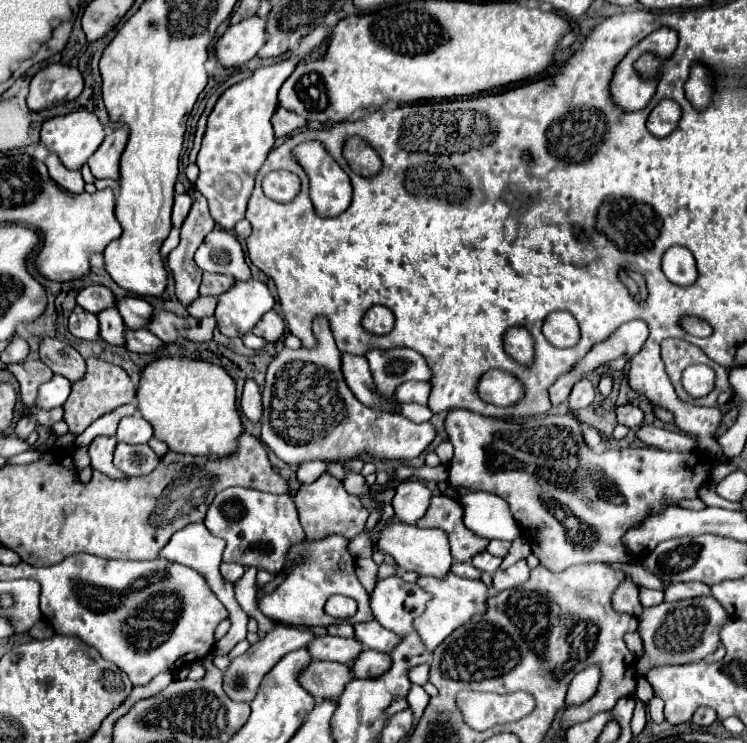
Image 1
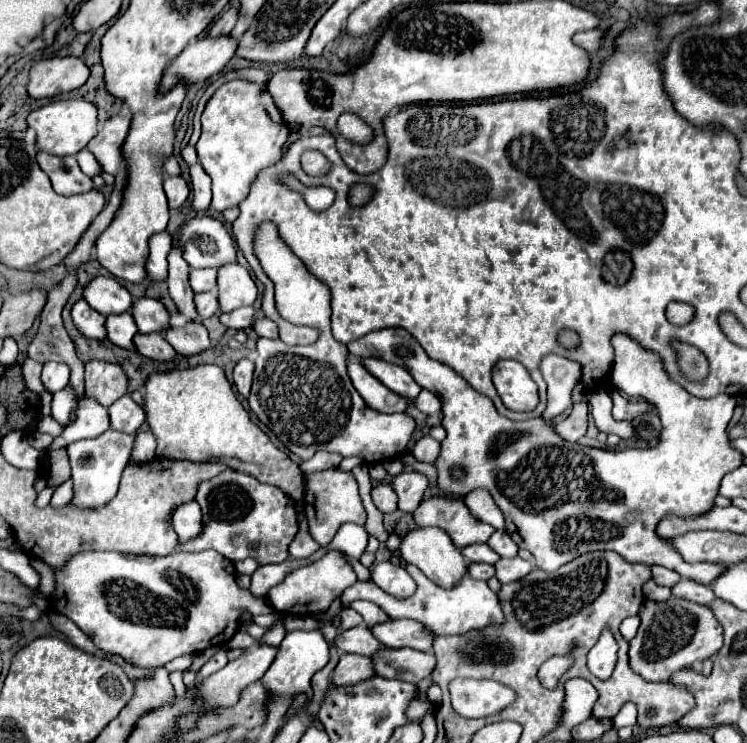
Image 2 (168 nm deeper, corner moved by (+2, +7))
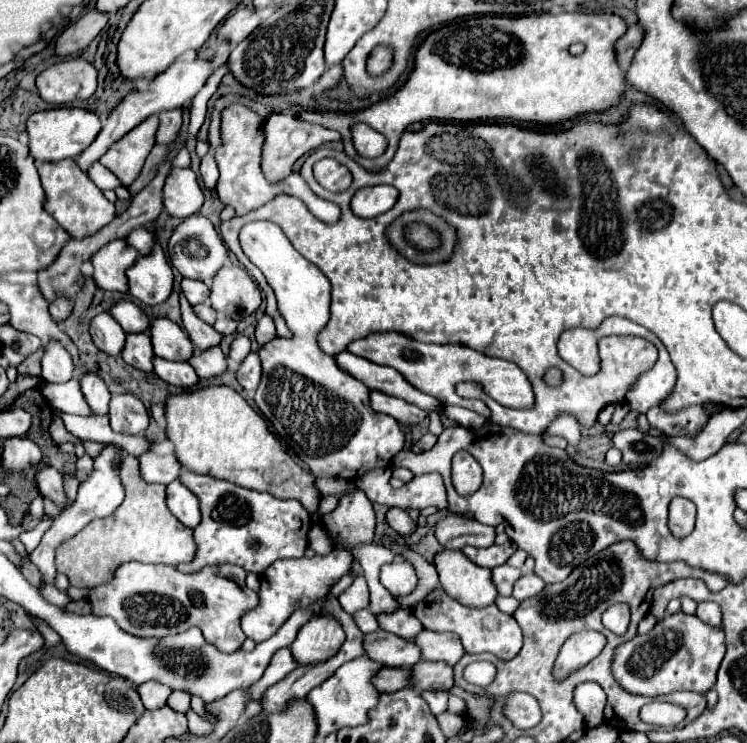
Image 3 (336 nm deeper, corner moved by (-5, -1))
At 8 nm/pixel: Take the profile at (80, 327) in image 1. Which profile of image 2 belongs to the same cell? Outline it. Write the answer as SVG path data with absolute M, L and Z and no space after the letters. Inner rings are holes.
M80 299L72 307L72 321L74 321L76 329L90 339L104 339L106 337L106 327L104 327L106 317L102 313L94 311L84 299Z

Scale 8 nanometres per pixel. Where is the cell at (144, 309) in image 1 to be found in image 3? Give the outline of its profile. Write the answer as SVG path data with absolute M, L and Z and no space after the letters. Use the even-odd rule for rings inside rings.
M155 319L151 323L151 341L155 355L167 361L189 361L195 347L187 333L169 319Z

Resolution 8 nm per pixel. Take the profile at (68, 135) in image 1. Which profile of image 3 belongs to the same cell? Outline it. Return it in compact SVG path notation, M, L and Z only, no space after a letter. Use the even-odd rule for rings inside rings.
M59 107L47 109L29 115L27 119L27 133L29 133L29 153L37 161L61 161L69 157L79 157L97 137L101 131L99 117L81 107Z

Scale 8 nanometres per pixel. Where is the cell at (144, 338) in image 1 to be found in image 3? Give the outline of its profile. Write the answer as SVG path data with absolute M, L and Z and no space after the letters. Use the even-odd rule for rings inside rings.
M155 357L153 365L155 365L157 377L161 377L169 385L189 389L189 387L199 383L199 377L197 377L197 373L193 371L193 367L189 363L183 363L183 361L165 361L161 357Z

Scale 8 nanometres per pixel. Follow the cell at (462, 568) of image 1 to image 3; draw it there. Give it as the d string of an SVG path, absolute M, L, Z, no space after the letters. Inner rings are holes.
M499 565L493 569L493 583L501 595L511 595L515 581L523 575L521 569L515 569L511 565Z

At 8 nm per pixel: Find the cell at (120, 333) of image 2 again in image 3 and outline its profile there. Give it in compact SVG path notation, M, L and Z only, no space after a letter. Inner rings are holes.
M133 333L133 335L127 335L127 341L125 341L125 347L123 347L123 353L121 353L123 361L127 365L133 365L135 369L141 369L145 373L151 373L153 371L153 347L151 347L151 339L147 333Z

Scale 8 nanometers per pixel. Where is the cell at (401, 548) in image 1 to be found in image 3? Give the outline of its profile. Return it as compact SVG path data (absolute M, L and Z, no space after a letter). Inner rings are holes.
M439 551L435 555L435 567L443 591L459 603L475 609L495 603L499 593L491 581L491 569L475 565L461 551Z

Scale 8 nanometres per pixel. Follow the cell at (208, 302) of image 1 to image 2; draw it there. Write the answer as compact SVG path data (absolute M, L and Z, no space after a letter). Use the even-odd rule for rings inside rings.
M208 291L208 293L196 293L194 295L194 303L196 303L196 309L198 309L198 315L204 319L204 317L212 317L218 309L218 297L216 297L216 291Z

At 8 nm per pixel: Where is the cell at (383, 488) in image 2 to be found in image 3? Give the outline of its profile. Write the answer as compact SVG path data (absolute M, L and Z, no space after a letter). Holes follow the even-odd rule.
M397 507L389 509L387 521L389 521L389 525L391 525L397 533L401 533L401 535L409 535L409 533L413 533L413 531L417 529L417 523L415 523L403 509L397 509Z

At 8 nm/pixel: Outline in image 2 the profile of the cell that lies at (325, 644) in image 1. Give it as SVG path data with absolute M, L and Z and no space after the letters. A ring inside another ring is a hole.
M352 627L342 631L334 637L334 645L344 653L358 653L358 655L374 655L380 643L374 639L368 627Z

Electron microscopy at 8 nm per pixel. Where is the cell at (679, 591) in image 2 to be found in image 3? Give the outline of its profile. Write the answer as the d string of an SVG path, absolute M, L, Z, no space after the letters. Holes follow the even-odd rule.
M699 603L697 605L697 613L695 613L701 621L705 621L711 627L723 627L723 617L721 617L721 609L717 603Z

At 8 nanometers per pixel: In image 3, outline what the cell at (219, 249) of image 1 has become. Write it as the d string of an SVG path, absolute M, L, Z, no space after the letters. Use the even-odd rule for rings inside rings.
M191 215L187 217L171 235L169 239L169 257L171 263L177 267L177 271L187 277L187 279L197 279L207 285L211 285L213 275L229 261L227 257L227 247L223 245L221 237L217 235L213 223L207 217L201 215Z

